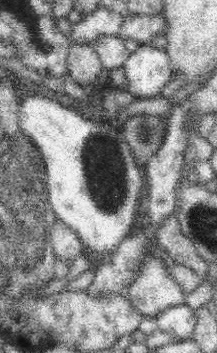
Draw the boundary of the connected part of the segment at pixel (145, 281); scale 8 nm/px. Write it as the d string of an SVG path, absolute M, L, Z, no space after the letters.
M158 255L145 257L139 277L130 285L128 298L144 317L157 318L170 308L185 304L187 294L167 271Z

